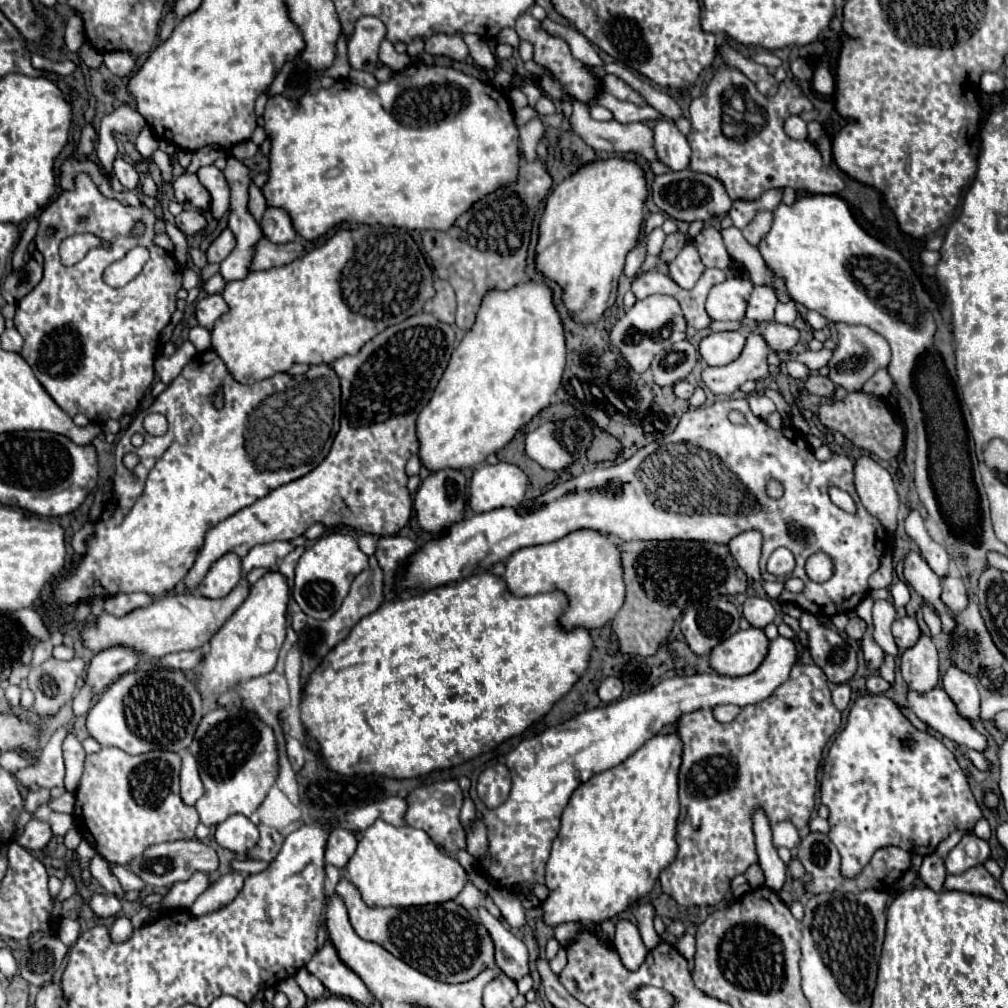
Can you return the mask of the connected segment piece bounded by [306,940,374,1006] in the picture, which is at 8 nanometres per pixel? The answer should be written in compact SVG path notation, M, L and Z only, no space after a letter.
M326 940L324 946L316 950L316 954L312 956L312 960L308 962L306 968L308 968L310 974L320 978L320 982L332 994L350 998L354 1002L362 1002L366 1006L370 1006L374 1002L366 984L360 980L360 976L356 972L352 972L340 960L340 956L338 956L338 952L336 952L336 948L332 946L330 940Z

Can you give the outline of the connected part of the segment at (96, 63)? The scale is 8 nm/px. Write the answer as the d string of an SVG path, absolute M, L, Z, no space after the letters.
M84 42L80 46L80 60L88 66L88 68L100 68L102 66L102 54L98 54L88 42Z

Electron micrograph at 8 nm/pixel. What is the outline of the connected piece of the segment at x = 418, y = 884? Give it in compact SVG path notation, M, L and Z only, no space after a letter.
M376 820L362 832L354 856L346 864L348 880L360 890L368 906L424 906L454 900L468 882L468 874L456 858L442 854L424 830L396 828Z

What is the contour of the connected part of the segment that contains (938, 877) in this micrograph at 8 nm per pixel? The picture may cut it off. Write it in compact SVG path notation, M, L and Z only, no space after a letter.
M938 854L924 856L924 862L922 862L918 876L928 888L932 888L934 892L940 892L944 878L946 878L946 868L944 868L944 862L940 860L940 856Z

